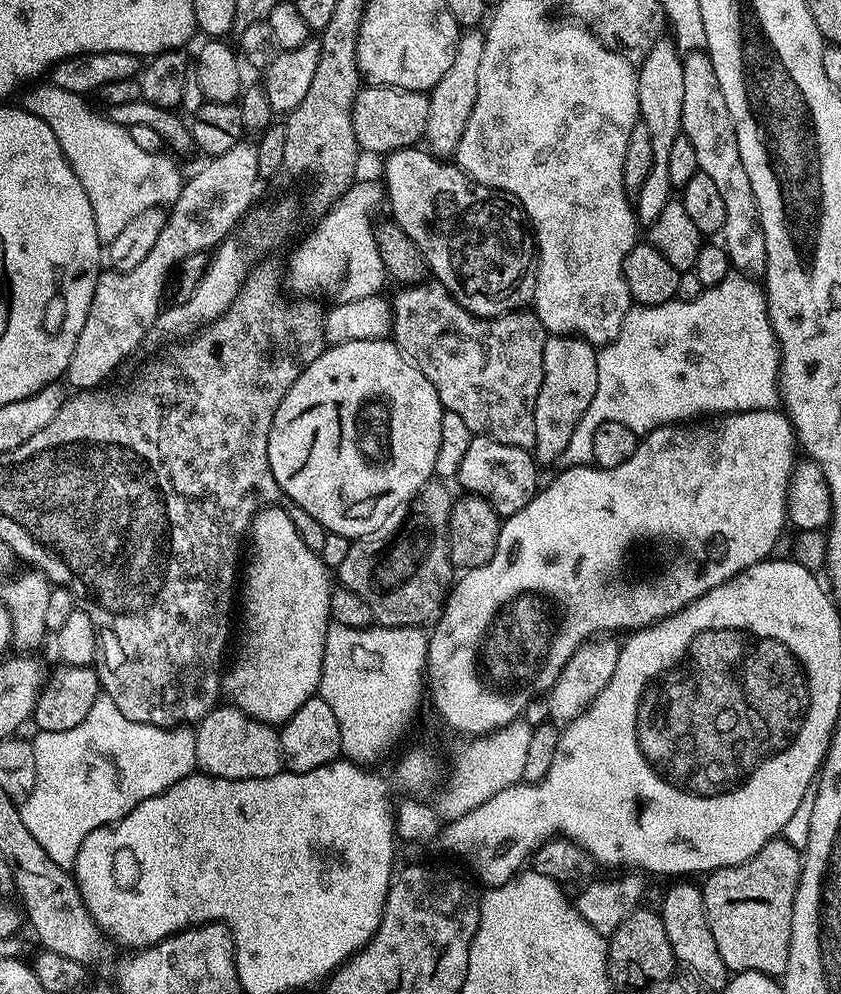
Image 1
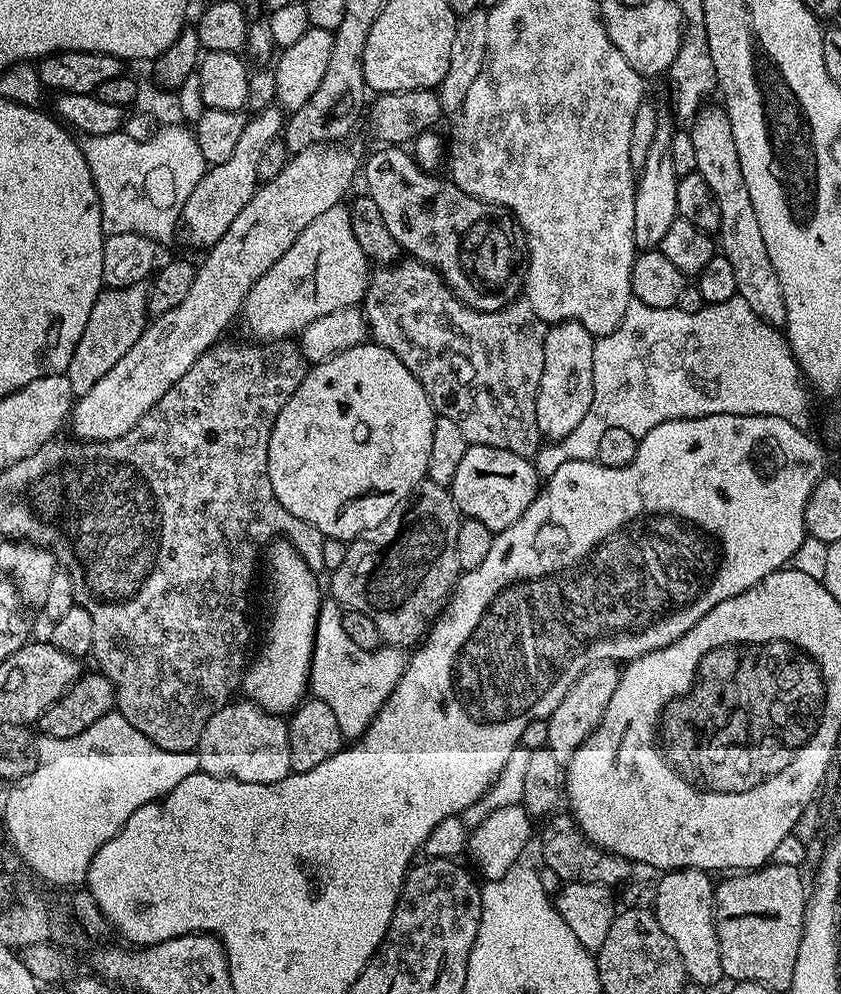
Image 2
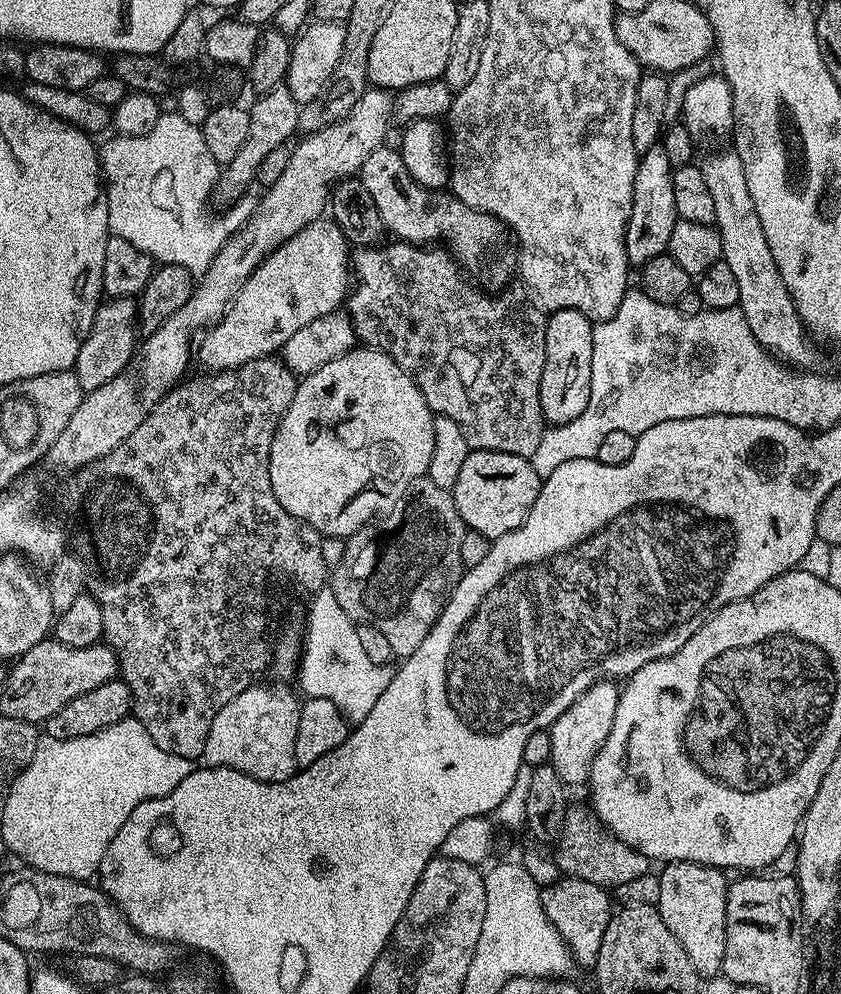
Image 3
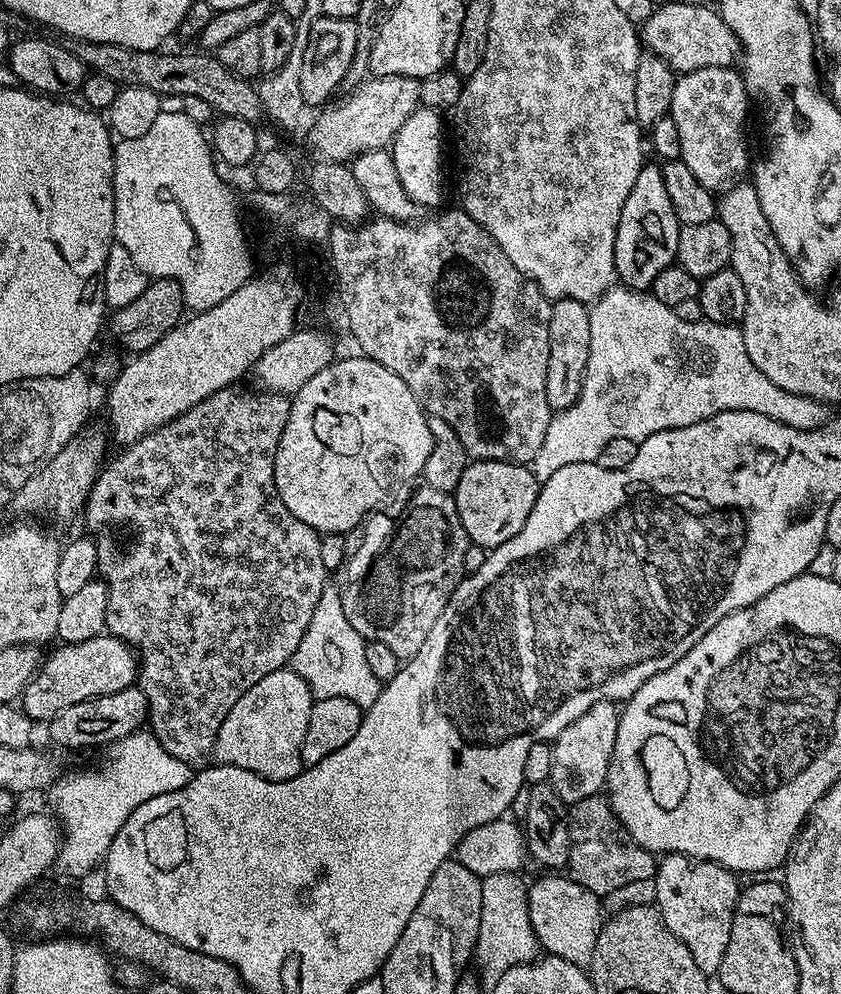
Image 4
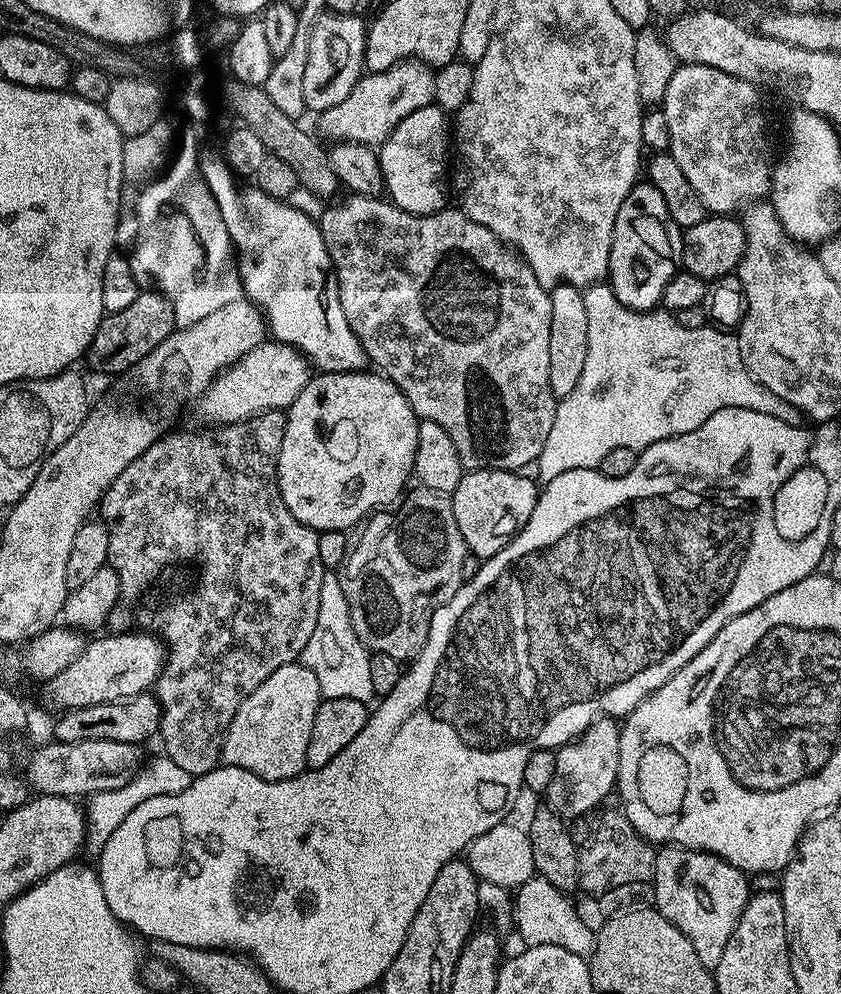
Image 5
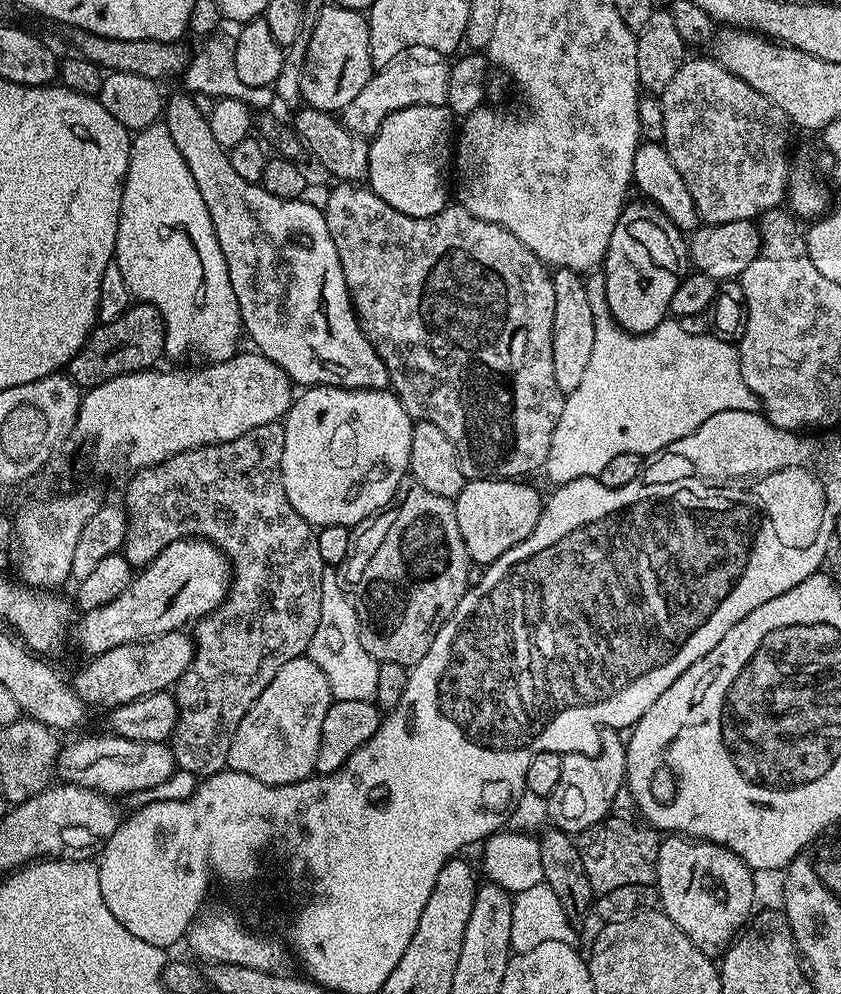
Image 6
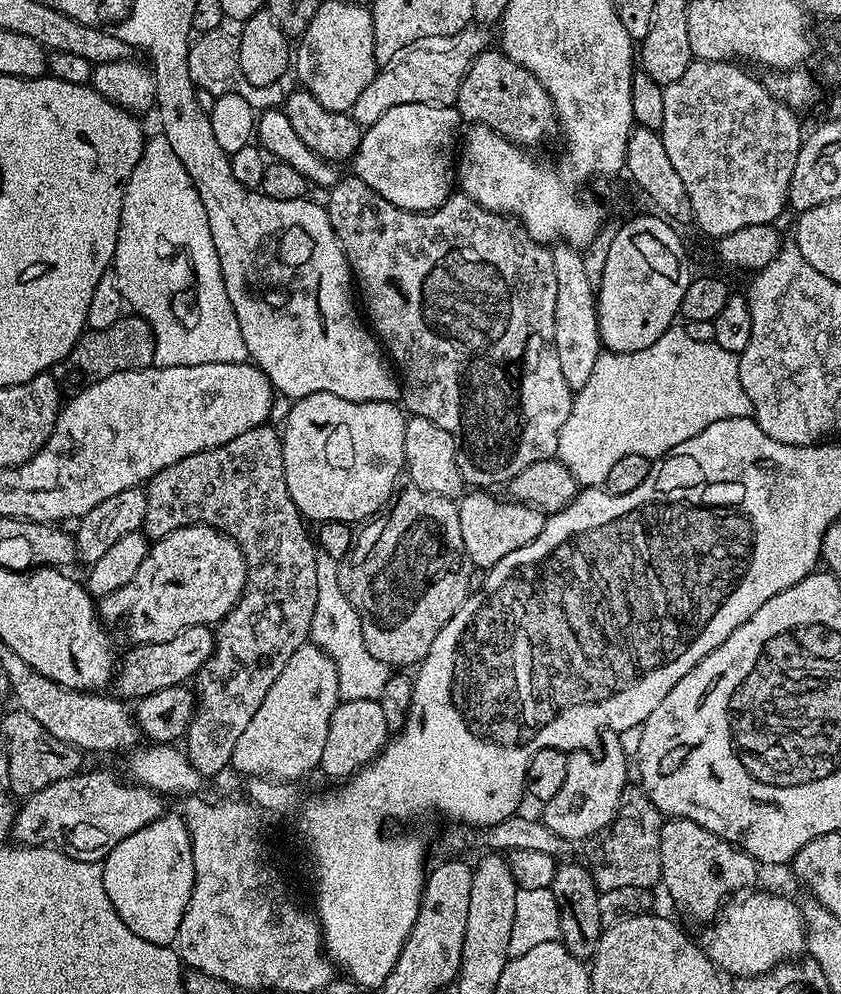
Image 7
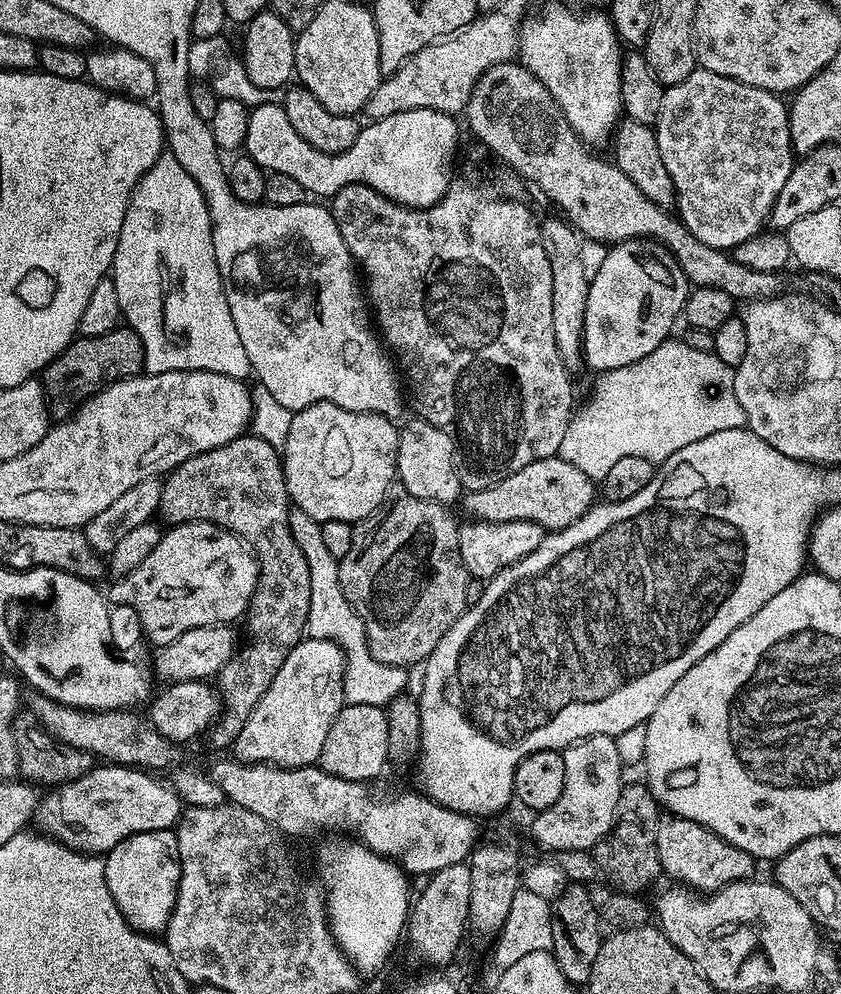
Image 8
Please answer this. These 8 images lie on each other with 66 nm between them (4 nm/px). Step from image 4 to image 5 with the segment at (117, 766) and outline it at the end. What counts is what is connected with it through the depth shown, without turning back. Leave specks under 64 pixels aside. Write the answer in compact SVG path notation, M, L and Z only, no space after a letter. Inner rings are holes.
M160 754L157 760L152 760L141 767L137 774L126 786L109 792L95 792L86 804L86 848L92 854L98 854L106 846L110 834L126 822L126 814L134 810L134 806L142 806L146 798L158 798L162 794L178 794L192 785L194 777L182 770L178 762L174 762L167 754Z

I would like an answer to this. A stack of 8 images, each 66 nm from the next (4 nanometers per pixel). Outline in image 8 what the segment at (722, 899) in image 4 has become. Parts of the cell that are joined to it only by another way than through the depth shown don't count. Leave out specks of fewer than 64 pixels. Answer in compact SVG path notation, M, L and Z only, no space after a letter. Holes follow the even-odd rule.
M671 814L661 815L656 824L656 847L663 875L673 876L676 879L673 881L701 894L717 892L736 880L747 880L758 867L757 861L750 854L738 850L738 846L726 842L690 818Z

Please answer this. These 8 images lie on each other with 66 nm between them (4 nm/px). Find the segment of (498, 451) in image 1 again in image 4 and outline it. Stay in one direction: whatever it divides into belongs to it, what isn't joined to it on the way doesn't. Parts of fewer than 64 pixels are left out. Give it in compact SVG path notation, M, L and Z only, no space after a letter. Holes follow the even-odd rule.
M505 460L469 462L466 470L462 470L462 478L454 493L458 518L466 530L469 541L477 548L491 550L502 546L502 542L514 538L514 534L518 534L522 526L526 526L526 518L530 518L530 510L534 510L534 502L540 493L540 486L541 481L536 480L535 474L527 464L511 464Z

